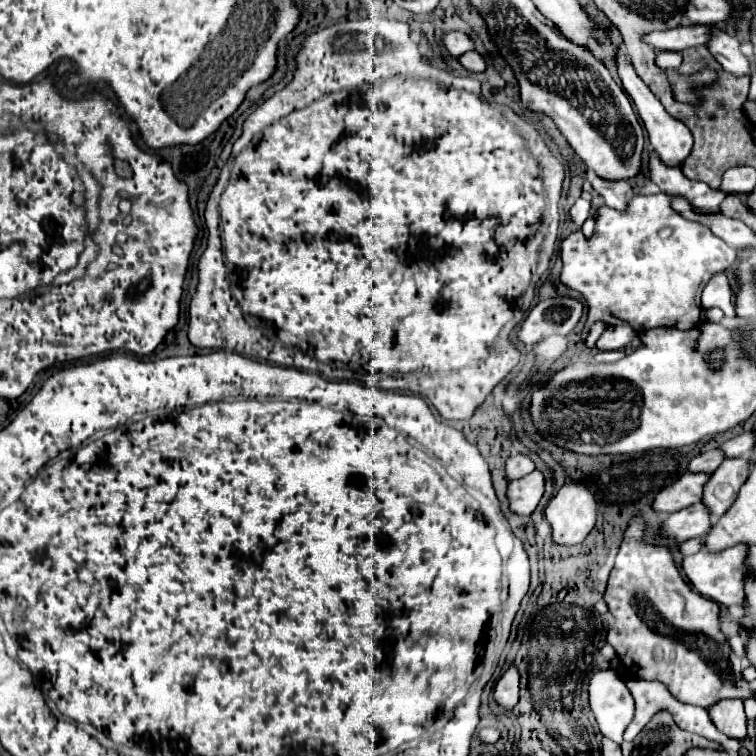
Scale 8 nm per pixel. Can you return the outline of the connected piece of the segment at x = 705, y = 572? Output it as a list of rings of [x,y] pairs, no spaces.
[[[738,544],[732,548],[726,548],[722,552],[708,552],[702,550],[694,556],[686,556],[682,562],[682,568],[686,572],[686,576],[690,578],[692,588],[702,594],[708,600],[714,600],[718,604],[724,606],[742,606],[746,602],[746,594],[744,594],[744,582],[750,576],[750,570],[746,566],[746,558],[748,558],[748,546],[746,544]]]

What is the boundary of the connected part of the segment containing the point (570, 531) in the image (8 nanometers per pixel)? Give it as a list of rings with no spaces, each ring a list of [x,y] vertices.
[[[568,480],[560,492],[550,500],[548,508],[546,508],[546,518],[554,530],[554,542],[556,544],[580,544],[588,534],[590,530],[594,528],[596,524],[596,518],[598,518],[598,496],[596,492],[592,492],[584,482],[574,482],[574,480]]]

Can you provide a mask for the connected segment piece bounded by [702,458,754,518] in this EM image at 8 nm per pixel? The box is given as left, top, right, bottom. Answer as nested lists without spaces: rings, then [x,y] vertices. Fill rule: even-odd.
[[[728,458],[720,464],[716,472],[712,472],[702,502],[712,510],[714,518],[720,518],[734,504],[740,486],[746,482],[750,474],[752,464],[754,460]]]

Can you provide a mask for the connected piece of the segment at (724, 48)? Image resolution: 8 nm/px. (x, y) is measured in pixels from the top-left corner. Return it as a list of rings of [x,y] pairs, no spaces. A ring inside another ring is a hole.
[[[724,32],[720,34],[720,38],[712,38],[712,42],[708,42],[708,50],[726,72],[734,76],[752,76],[750,60],[740,52],[740,42],[736,36]]]

